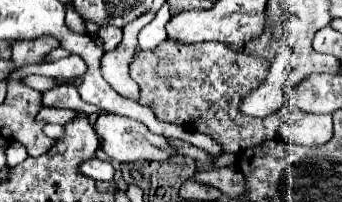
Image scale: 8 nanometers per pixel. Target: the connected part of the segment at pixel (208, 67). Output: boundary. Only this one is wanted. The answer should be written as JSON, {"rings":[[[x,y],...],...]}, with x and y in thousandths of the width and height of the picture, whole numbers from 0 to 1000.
{"rings":[[[480,198],[456,248],[409,248],[380,327],[386,386],[409,416],[409,515],[439,515],[450,564],[474,604],[520,614],[561,653],[591,653],[637,693],[655,752],[708,752],[754,723],[772,693],[807,683],[819,634],[842,604],[877,594],[895,554],[836,505],[825,545],[789,564],[789,584],[719,584],[696,545],[696,505],[749,446],[778,396],[789,297],[772,277],[731,267],[719,238],[684,248],[655,208],[591,208],[591,218],[515,218]]]}

